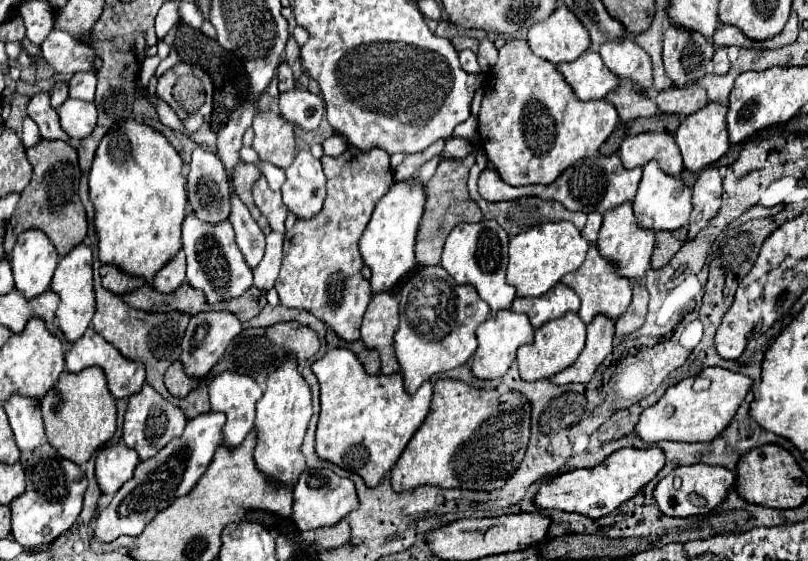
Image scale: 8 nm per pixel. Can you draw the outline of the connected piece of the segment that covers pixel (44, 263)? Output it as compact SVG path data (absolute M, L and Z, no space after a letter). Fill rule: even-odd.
M27 229L17 237L11 251L11 267L15 277L15 289L19 289L27 299L43 293L57 267L59 253L51 245L49 237L43 237L39 229Z

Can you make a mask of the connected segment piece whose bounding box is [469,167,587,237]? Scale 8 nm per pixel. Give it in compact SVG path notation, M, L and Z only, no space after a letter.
M479 167L471 169L469 175L469 195L471 199L479 205L479 209L483 211L485 219L495 219L511 237L517 233L523 233L535 225L543 225L543 223L553 223L553 221L571 221L577 229L583 229L587 215L581 211L569 211L563 205L559 205L559 201L551 201L551 199L539 199L539 197L521 197L517 201L501 201L501 203L489 203L485 201L479 193L477 193L477 177L479 177Z

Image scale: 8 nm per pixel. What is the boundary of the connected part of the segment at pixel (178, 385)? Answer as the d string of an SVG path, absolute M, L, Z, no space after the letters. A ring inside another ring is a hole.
M175 361L169 365L167 373L165 373L165 387L175 395L175 397L185 397L191 389L195 389L195 385L199 387L203 381L197 377L187 377L187 373L183 373L183 363Z

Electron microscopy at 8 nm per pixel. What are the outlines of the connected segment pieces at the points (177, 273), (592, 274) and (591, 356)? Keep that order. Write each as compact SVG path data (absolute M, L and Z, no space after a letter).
M183 249L169 259L153 277L153 287L159 289L161 293L171 293L175 291L181 283L185 281L185 257L183 257Z
M595 243L589 245L587 259L579 267L579 271L567 273L561 279L561 283L571 287L581 297L579 317L585 323L589 323L597 313L603 313L603 315L609 315L611 319L617 319L621 313L625 313L627 305L631 303L631 281L627 281L627 277L619 277L619 273L615 273L615 265L611 265L611 261L607 261L605 257L599 257L599 249Z
M595 317L591 325L587 325L587 345L577 357L577 361L557 373L551 381L557 385L565 383L587 383L595 369L603 363L603 359L613 351L615 339L615 321L607 321L607 317Z

